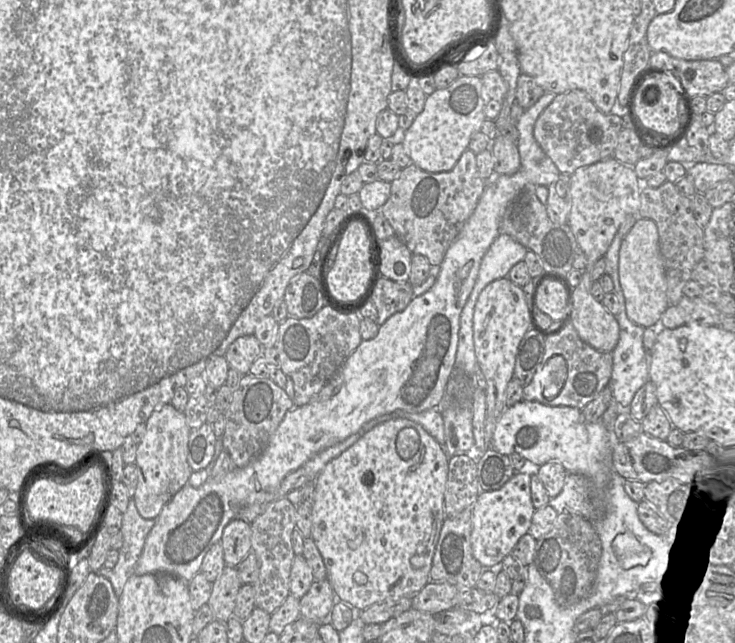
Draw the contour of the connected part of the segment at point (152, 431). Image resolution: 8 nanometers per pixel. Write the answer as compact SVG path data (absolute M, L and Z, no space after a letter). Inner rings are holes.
M170 404L155 410L145 422L145 433L136 451L139 479L132 497L143 518L155 521L171 498L188 484L194 472L187 461L190 431L184 413Z

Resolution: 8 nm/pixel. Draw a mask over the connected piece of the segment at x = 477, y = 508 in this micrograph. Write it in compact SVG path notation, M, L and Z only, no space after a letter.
M519 472L501 488L481 492L471 508L473 556L485 569L492 570L495 576L503 572L500 564L504 557L510 554L521 537L528 534L536 511L531 498L531 480L531 475Z

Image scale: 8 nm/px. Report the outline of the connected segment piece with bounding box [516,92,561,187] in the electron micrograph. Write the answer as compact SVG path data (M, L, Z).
M545 92L530 108L526 109L516 124L518 132L517 148L521 168L528 179L528 186L548 187L561 175L554 162L546 155L533 135L535 122L541 113L551 104L556 94Z

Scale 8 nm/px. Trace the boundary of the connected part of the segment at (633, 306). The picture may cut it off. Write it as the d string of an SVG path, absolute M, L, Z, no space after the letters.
M638 219L624 237L619 251L619 282L628 318L643 327L658 324L670 306L664 261L660 253L657 225L650 219Z

